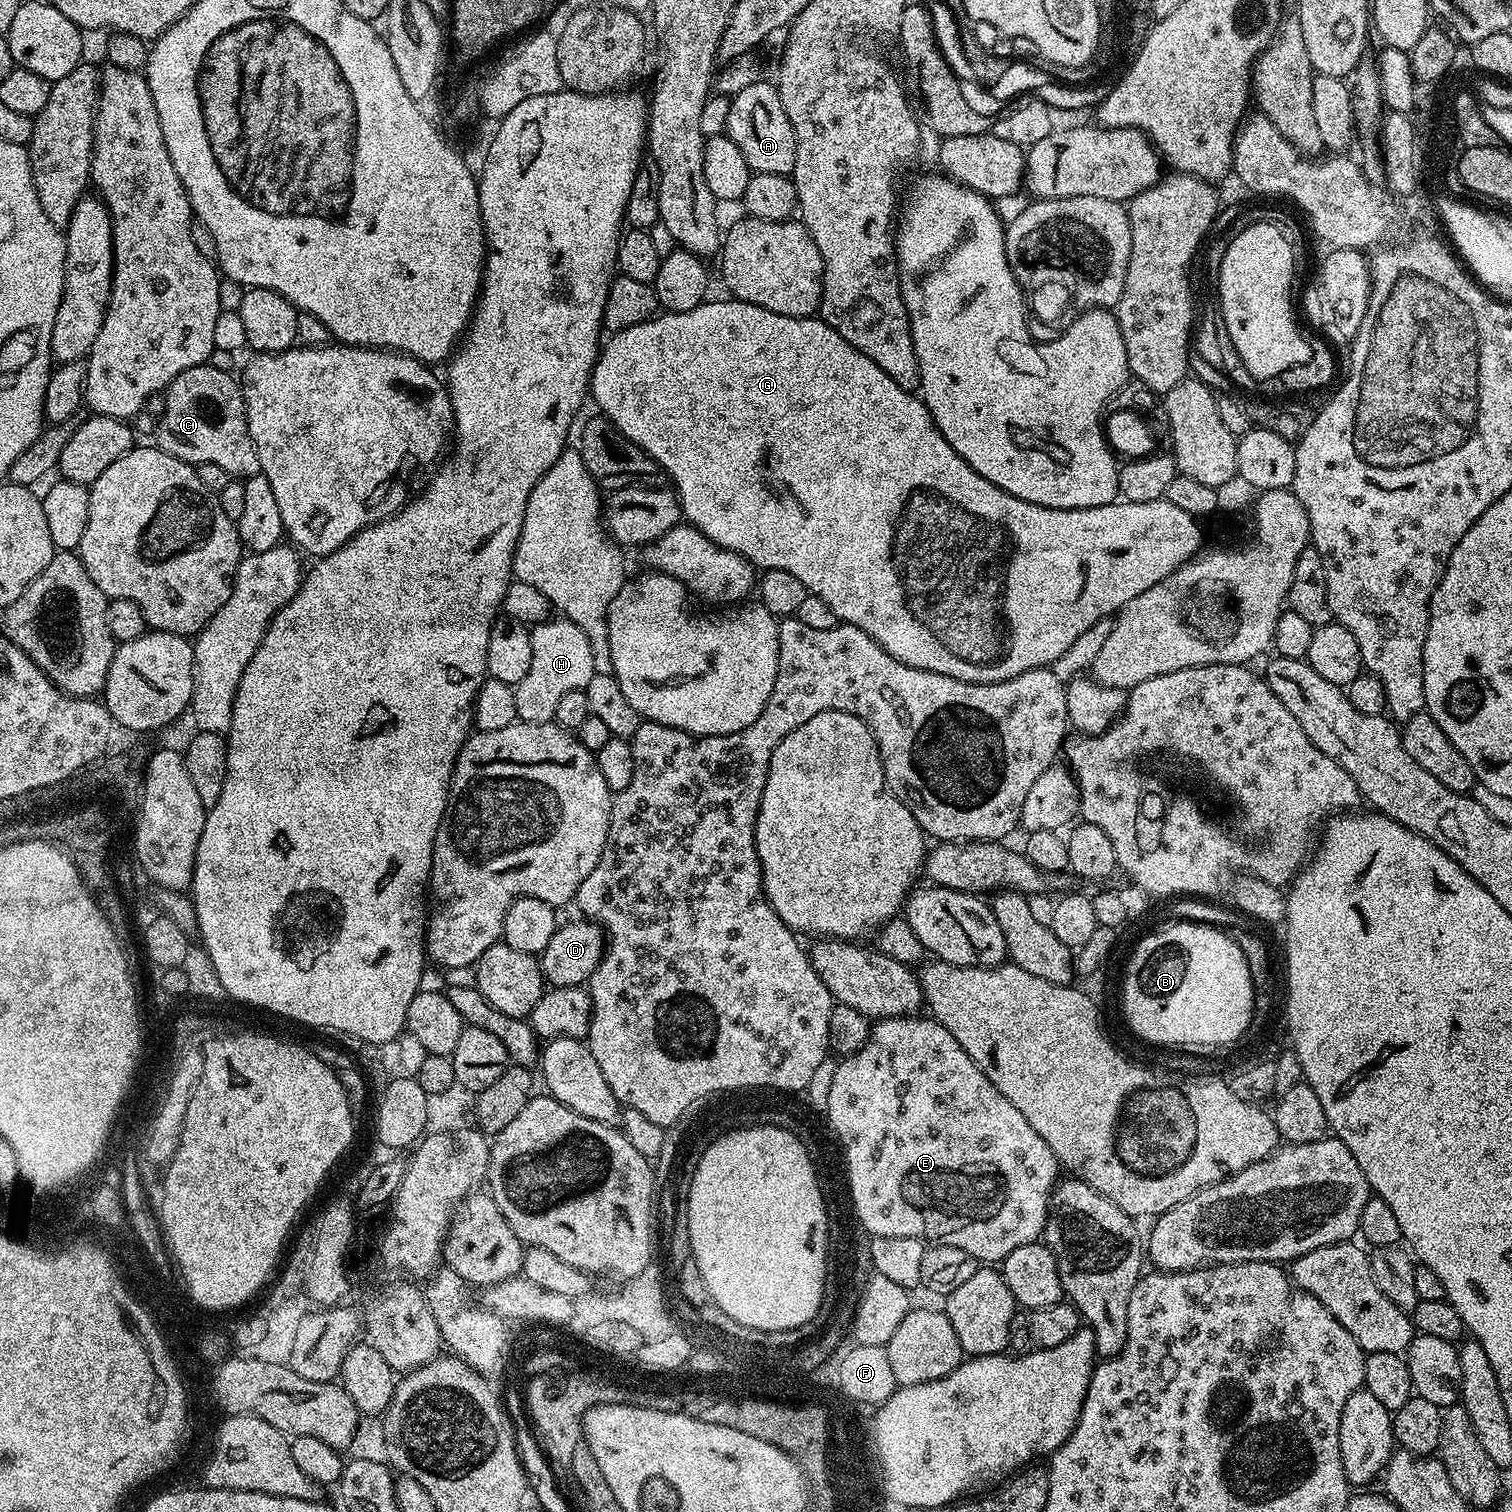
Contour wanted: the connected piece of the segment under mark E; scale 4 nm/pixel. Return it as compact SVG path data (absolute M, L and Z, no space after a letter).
M923 1015L895 1016L889 1020L878 1020L872 1024L872 1033L868 1040L852 1056L843 1057L834 1070L834 1082L830 1082L830 1098L826 1115L832 1123L836 1140L842 1141L848 1149L848 1160L851 1161L852 1186L856 1195L856 1217L862 1227L873 1236L905 1236L918 1238L932 1244L958 1246L958 1250L966 1250L966 1254L974 1254L978 1262L1002 1262L1010 1254L1010 1250L1018 1250L1018 1246L1037 1243L1043 1237L1044 1223L1048 1217L1048 1199L1058 1183L1062 1165L1056 1159L1054 1150L1042 1142L1042 1137L1030 1127L1030 1122L1022 1118L1020 1111L1010 1103L982 1074L982 1070L962 1050L958 1038L946 1030L937 1020L925 1018Z

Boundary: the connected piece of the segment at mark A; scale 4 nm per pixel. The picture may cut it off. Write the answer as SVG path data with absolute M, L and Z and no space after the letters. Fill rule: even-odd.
M761 78L754 86L746 86L746 90L732 97L726 135L742 150L742 158L746 158L753 173L788 176L794 170L794 126L790 126L790 118L782 110L782 98L775 83L768 81L767 84L767 79Z

